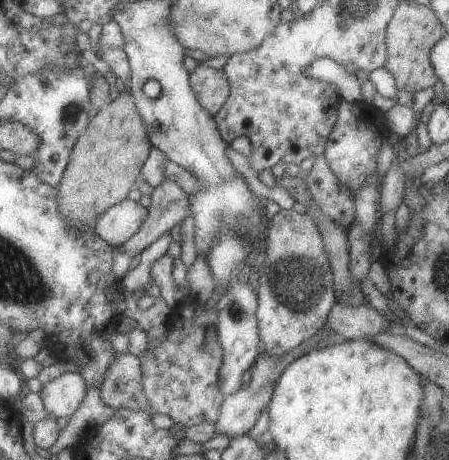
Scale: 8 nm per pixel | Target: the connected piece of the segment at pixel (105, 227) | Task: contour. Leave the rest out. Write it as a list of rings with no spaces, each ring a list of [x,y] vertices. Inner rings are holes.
[[[127,199],[107,211],[99,220],[96,231],[114,247],[123,247],[143,228],[150,214],[150,208]]]

